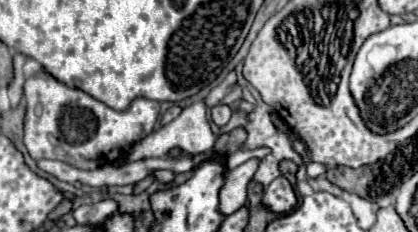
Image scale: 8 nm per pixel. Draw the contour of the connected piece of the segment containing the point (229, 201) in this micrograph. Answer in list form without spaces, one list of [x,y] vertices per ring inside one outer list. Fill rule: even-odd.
[[[248,159],[240,167],[230,169],[226,173],[226,183],[220,191],[220,211],[222,213],[230,215],[246,203],[246,185],[254,177],[258,165],[260,165],[260,159]]]

